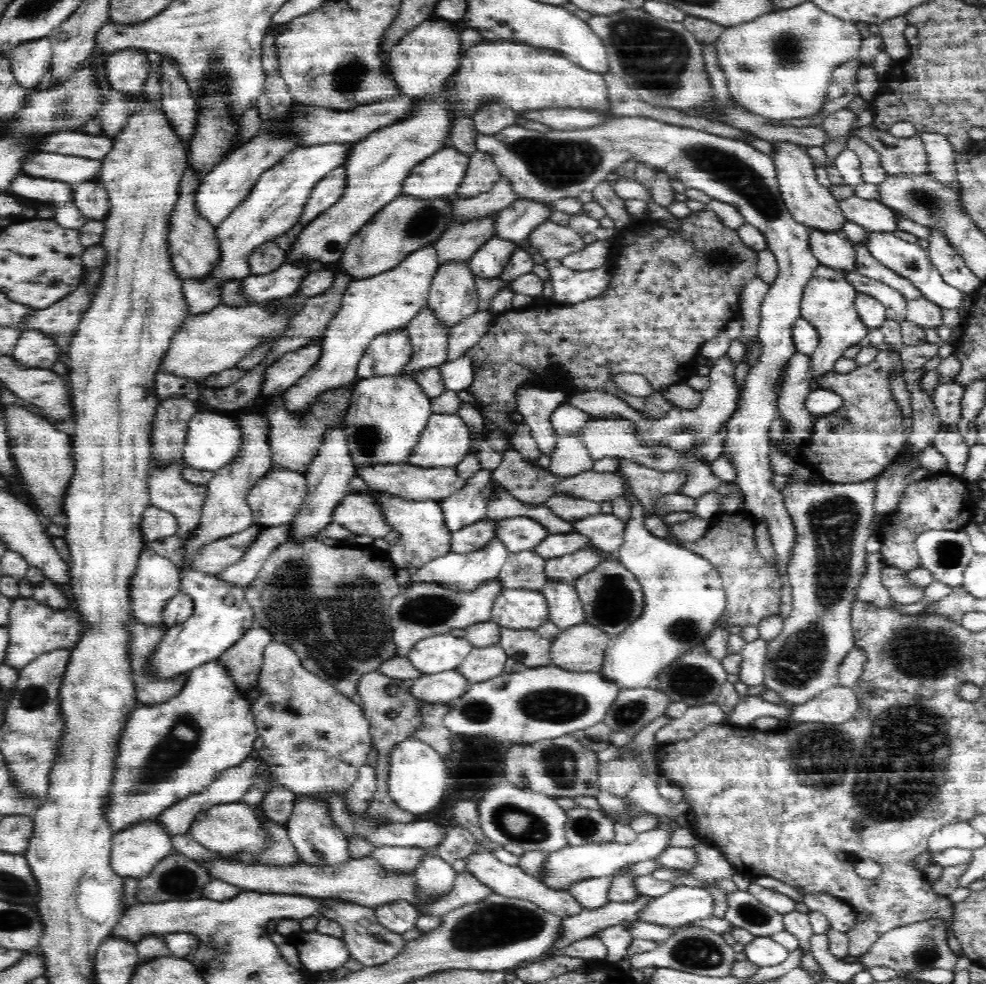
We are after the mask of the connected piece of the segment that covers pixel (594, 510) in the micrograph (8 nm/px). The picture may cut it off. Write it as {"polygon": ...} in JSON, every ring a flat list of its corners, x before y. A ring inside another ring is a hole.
{"polygon":[[553,493,545,505,557,517,570,522,584,520,586,517,593,517,601,512,601,502,563,496,558,493]]}

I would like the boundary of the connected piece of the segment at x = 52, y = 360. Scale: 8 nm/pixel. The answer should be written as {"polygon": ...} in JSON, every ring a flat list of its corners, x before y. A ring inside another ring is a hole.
{"polygon":[[25,330,15,344,14,359,26,367,58,368,59,348,41,330]]}

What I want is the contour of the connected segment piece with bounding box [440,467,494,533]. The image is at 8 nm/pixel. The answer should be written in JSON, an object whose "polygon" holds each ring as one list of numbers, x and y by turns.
{"polygon":[[477,467,466,486,443,499,440,503,446,529,453,533,474,522,486,520,487,506,482,490,493,482,493,471]]}

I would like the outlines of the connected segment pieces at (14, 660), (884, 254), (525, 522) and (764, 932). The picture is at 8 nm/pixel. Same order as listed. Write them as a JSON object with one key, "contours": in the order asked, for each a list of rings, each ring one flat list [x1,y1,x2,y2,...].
{"contours":[[[20,597,14,599,9,612,9,643,3,663,18,669,24,668,37,656,42,653,48,653,56,649,72,650,78,646,81,638,84,637,82,622,77,614,71,612,70,608,66,610,52,609,33,597]],[[873,232,872,234,868,234,864,245,878,263,882,263,883,266,890,268,896,274,906,278,910,283,918,287,922,291,923,296,928,300,948,310,957,311,962,306,965,293,944,283,942,275,932,265,928,250,924,250,917,243,910,244,910,242,894,236,893,233]],[[510,515,494,520,495,536,510,553,532,551,550,531,528,516]],[[747,891,727,894,725,919,754,936,769,937,784,930,783,914,762,904]]]}

